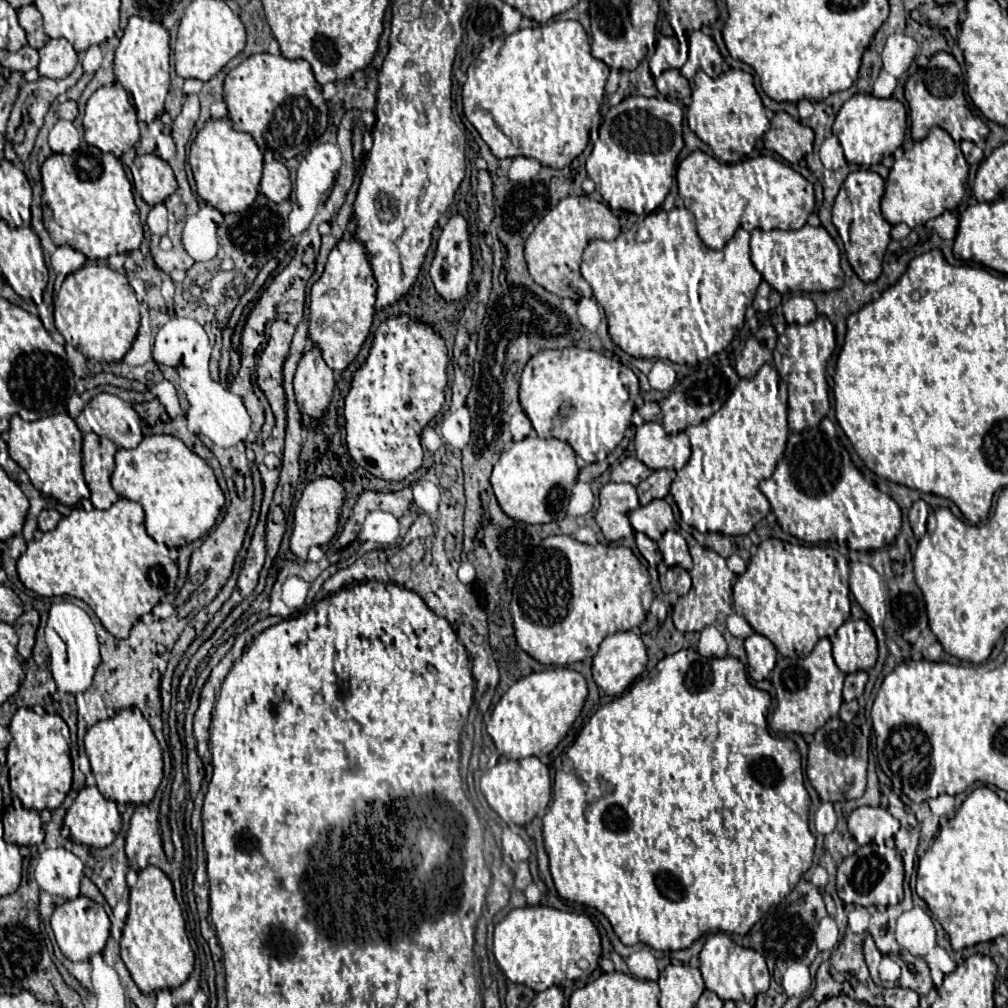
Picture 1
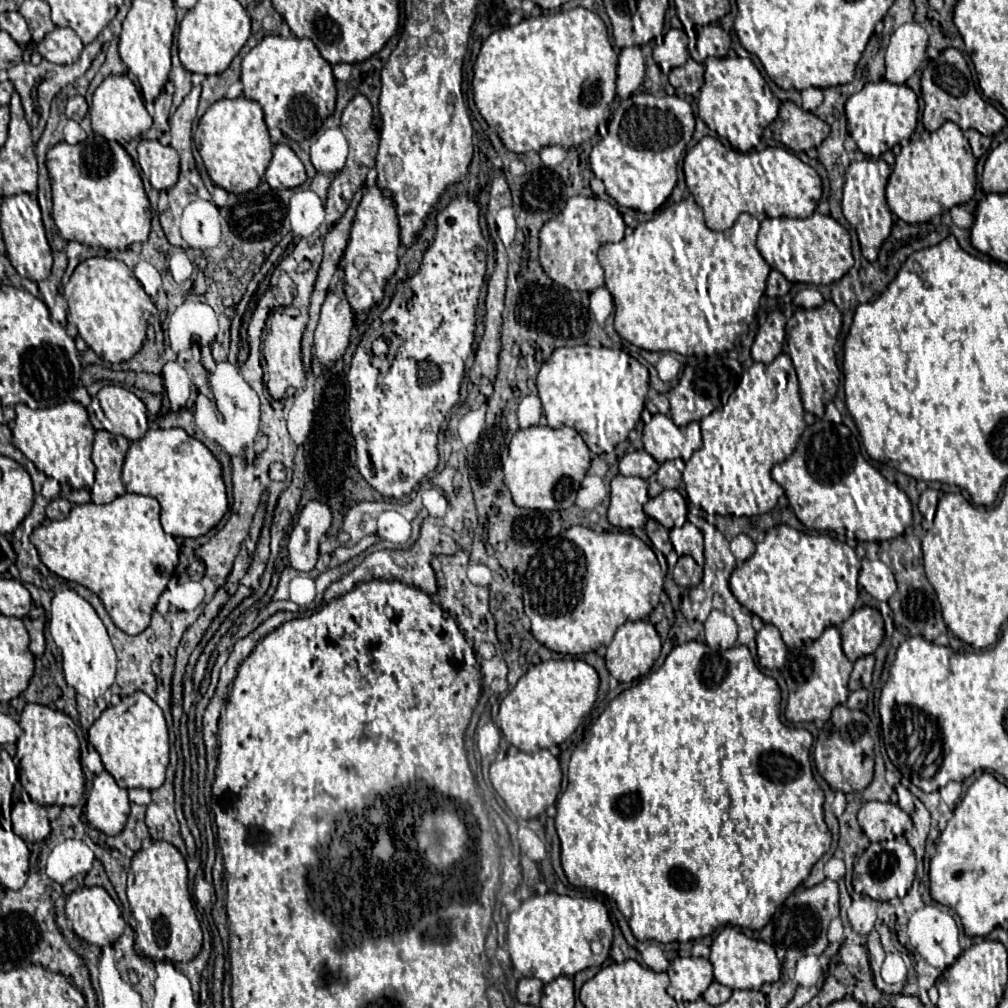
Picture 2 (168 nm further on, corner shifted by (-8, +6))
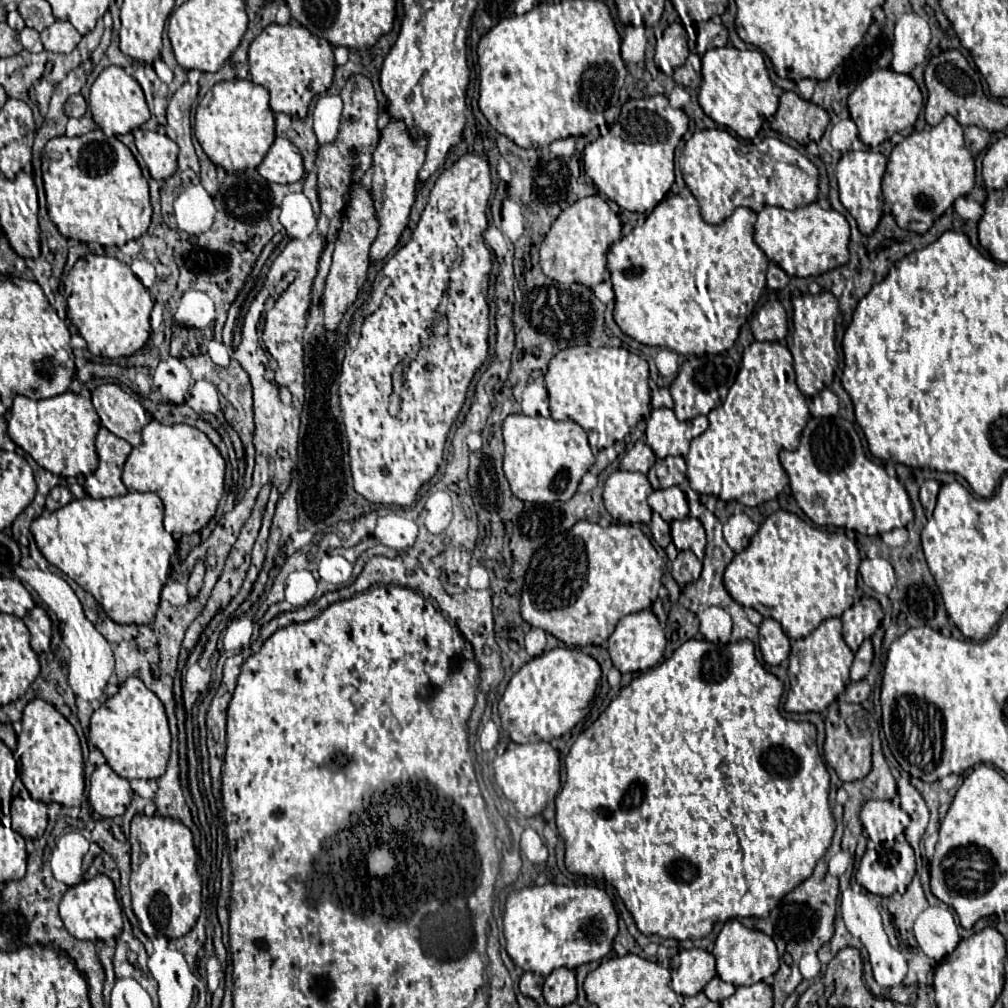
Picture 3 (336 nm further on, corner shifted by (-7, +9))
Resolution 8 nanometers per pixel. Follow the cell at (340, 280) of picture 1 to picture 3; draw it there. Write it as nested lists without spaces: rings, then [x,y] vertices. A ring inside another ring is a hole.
[[[389,121],[381,131],[381,141],[373,153],[373,177],[371,177],[371,197],[375,205],[375,217],[379,221],[379,233],[369,249],[371,263],[381,261],[397,245],[403,229],[409,221],[409,211],[415,201],[417,173],[425,161],[425,139],[413,139],[407,133],[403,121]]]

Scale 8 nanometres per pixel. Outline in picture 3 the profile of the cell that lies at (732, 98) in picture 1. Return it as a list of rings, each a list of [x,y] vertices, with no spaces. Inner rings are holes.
[[[735,47],[711,49],[701,57],[703,83],[699,91],[699,105],[717,125],[735,131],[741,139],[755,139],[765,119],[777,111],[777,97],[769,79],[763,55],[755,49],[739,51]]]

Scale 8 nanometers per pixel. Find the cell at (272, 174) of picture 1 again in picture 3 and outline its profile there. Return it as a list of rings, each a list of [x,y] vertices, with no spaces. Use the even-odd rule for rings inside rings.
[[[277,137],[271,145],[267,157],[257,167],[261,177],[265,177],[271,183],[295,183],[305,175],[303,159],[299,149],[285,137]]]

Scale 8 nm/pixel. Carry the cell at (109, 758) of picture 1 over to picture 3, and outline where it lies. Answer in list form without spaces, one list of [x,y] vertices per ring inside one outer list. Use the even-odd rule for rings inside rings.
[[[137,677],[119,685],[119,693],[91,715],[89,739],[103,753],[107,765],[123,779],[159,779],[165,773],[171,749],[167,715],[157,695]]]

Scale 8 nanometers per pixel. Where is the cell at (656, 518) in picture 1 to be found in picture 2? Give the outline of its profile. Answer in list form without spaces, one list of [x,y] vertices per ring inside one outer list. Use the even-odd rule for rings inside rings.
[[[664,490],[644,504],[644,512],[670,530],[686,522],[686,500],[678,490]]]

